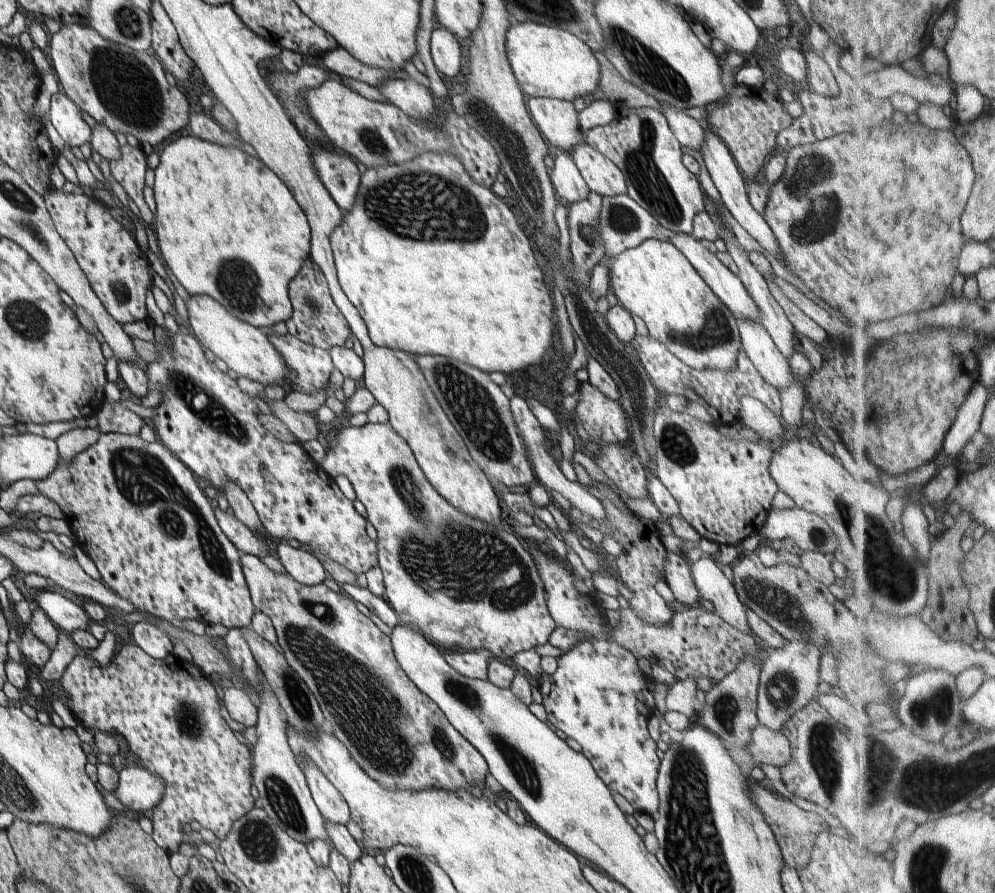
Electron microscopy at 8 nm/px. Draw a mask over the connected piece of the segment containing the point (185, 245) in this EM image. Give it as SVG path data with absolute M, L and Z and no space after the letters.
M194 135L182 136L175 142L169 143L159 156L160 163L155 169L153 188L157 209L152 227L158 239L162 258L180 284L186 288L190 295L210 295L216 302L220 302L231 315L261 330L267 330L277 322L286 322L293 313L289 299L289 284L300 272L302 264L310 255L311 228L304 211L299 207L285 182L282 182L261 159L254 158L242 151L240 146L222 146Z

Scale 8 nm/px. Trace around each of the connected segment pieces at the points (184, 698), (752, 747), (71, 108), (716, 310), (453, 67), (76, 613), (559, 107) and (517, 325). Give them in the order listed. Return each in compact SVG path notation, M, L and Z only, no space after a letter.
M124 644L102 668L96 659L78 654L59 676L57 688L68 694L68 704L77 722L93 732L118 734L128 744L131 754L140 766L160 776L164 790L160 802L152 809L153 833L151 837L169 855L179 852L187 832L194 823L208 828L224 840L236 820L254 809L252 796L252 755L248 743L242 743L220 713L219 692L196 665L184 663L178 656L152 658L135 644Z
M759 722L752 730L751 744L748 746L753 760L759 764L783 767L791 761L791 744L780 731L773 731Z
M64 92L52 96L47 116L68 147L91 142L92 129L84 121L79 106Z
M648 239L609 261L611 265L609 286L612 286L618 304L628 309L632 316L642 318L650 335L658 342L665 344L674 356L690 368L699 371L704 369L730 370L736 366L737 354L742 348L737 318L712 292L684 253L680 252L672 242Z
M435 28L431 34L431 57L440 74L446 76L456 76L458 72L463 71L460 66L462 60L462 48L460 40L455 34L452 34L447 28Z
M44 589L38 591L35 599L60 631L70 635L72 631L88 629L90 618L87 617L86 611L62 594Z
M529 97L528 110L538 130L552 146L571 153L575 147L586 143L573 102Z
M423 153L407 163L367 168L366 172L361 174L359 193L353 209L343 213L341 225L331 234L331 249L342 290L359 310L368 327L369 337L376 346L417 355L442 354L446 358L476 366L484 372L504 374L537 365L553 348L556 311L552 292L544 281L528 236L524 234L524 230L516 222L516 216L512 214L512 204L495 195L488 187L474 182L461 162L450 153Z

